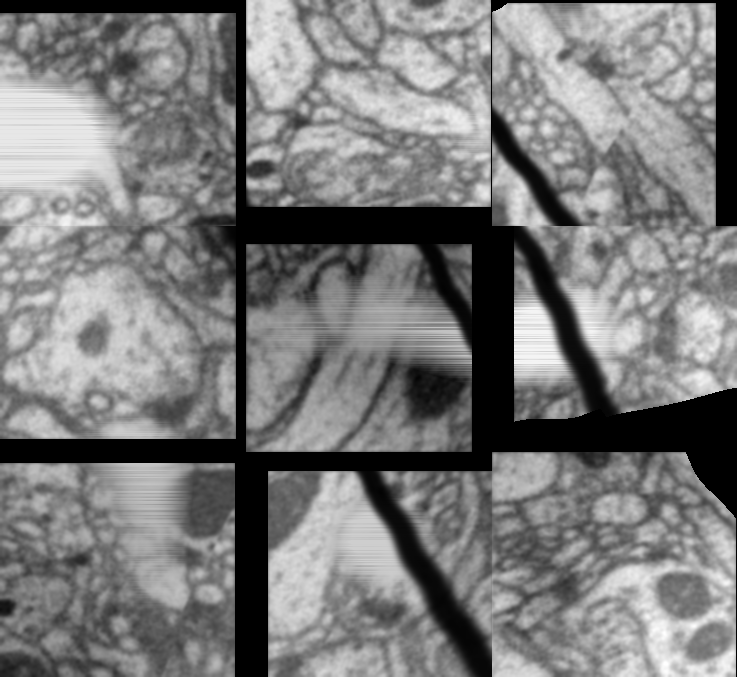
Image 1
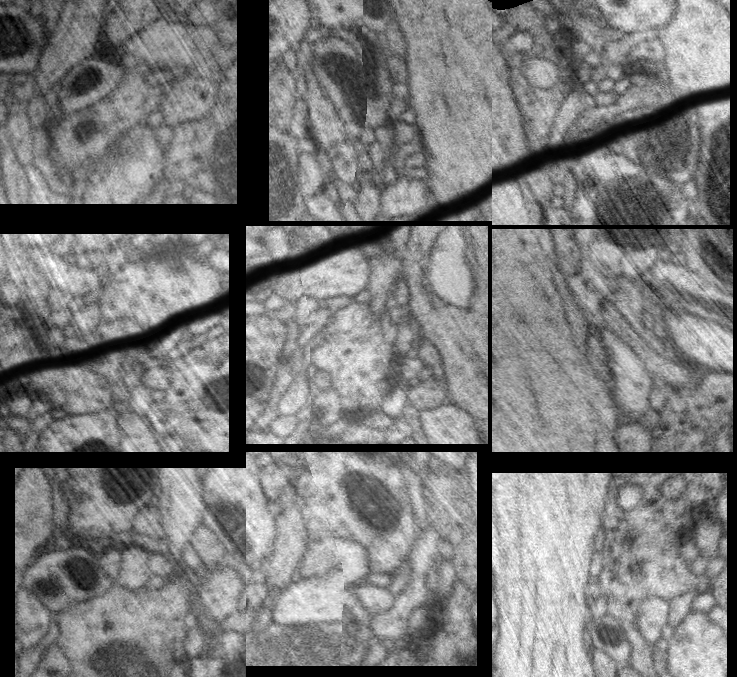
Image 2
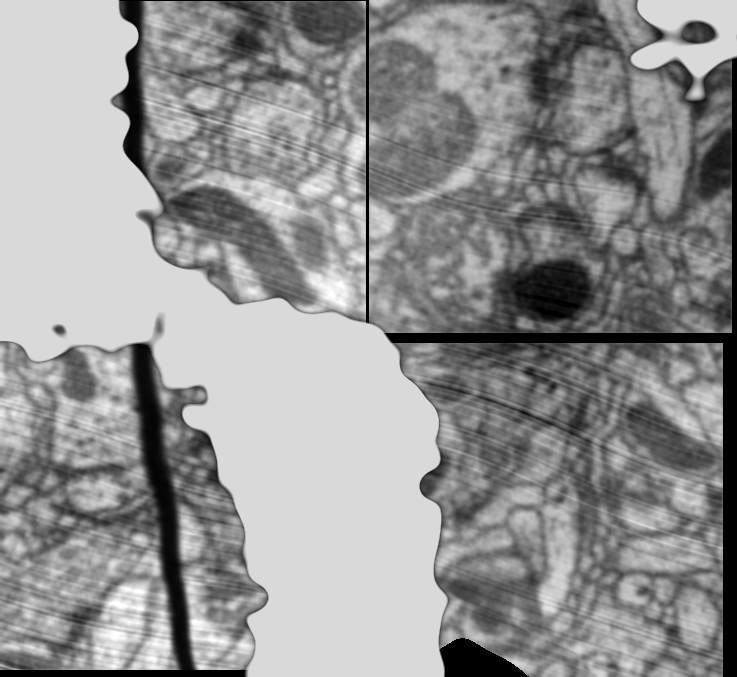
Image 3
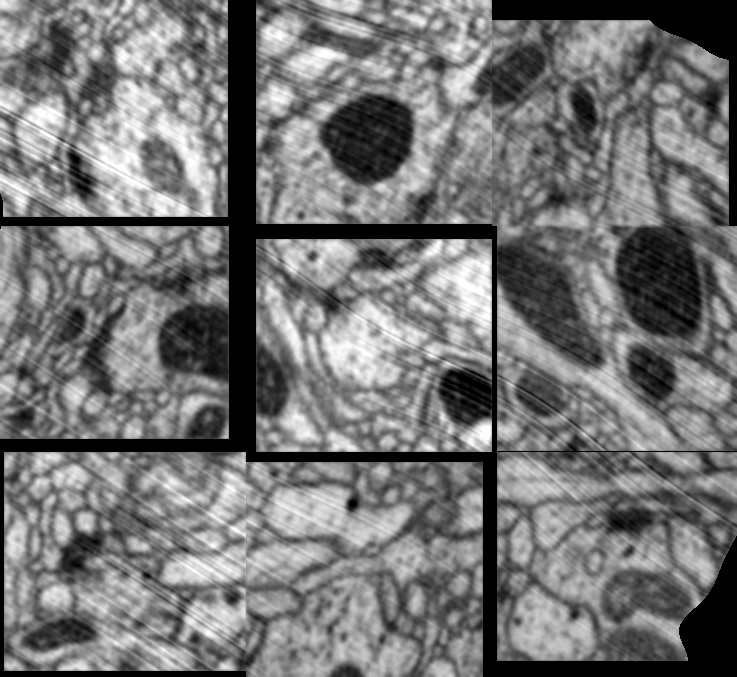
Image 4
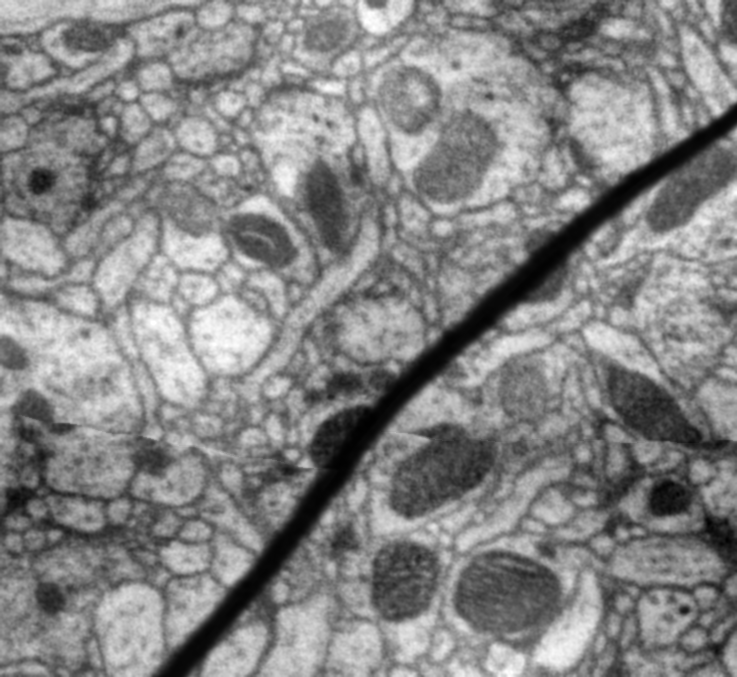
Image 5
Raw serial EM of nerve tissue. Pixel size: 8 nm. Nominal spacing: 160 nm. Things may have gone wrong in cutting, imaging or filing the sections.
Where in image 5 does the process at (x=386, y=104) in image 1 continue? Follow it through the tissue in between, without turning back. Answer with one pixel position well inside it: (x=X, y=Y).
(x=161, y=334)

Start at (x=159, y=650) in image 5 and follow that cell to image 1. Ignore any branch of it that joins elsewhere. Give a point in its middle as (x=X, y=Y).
(x=519, y=465)

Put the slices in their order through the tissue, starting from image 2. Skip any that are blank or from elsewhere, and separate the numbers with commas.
2, 3, 5, 4, 1

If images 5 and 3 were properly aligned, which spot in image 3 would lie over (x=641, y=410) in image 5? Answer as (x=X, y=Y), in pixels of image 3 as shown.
(x=638, y=425)

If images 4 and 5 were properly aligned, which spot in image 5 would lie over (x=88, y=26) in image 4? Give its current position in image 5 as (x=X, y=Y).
(x=600, y=41)

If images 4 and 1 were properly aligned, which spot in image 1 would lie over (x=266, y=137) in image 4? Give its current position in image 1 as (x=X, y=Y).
(x=31, y=254)

